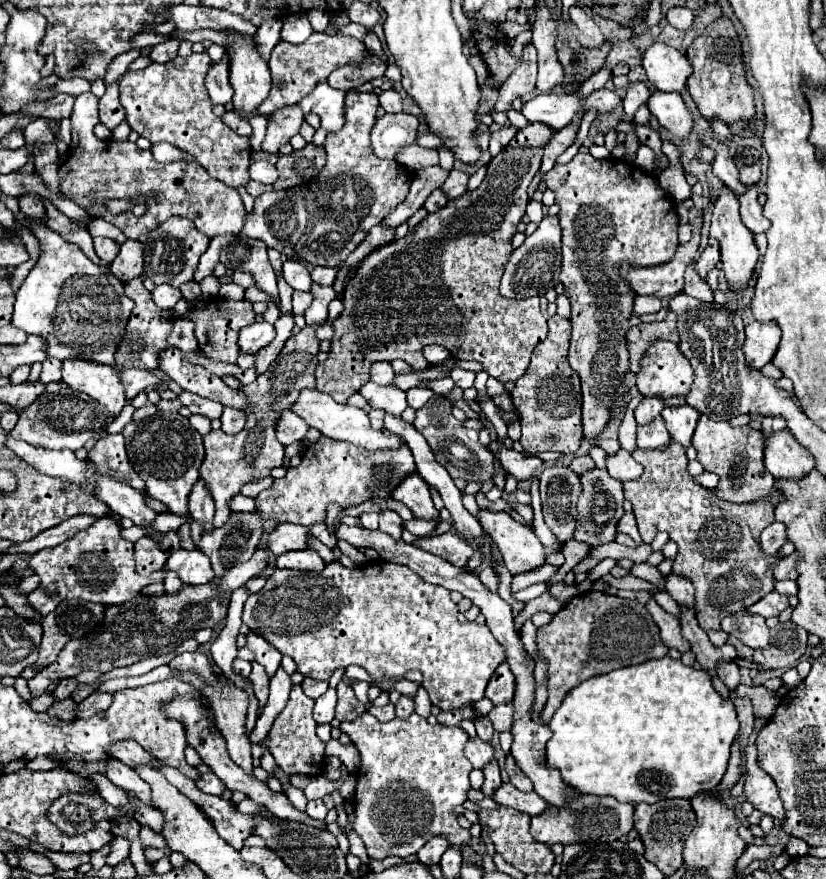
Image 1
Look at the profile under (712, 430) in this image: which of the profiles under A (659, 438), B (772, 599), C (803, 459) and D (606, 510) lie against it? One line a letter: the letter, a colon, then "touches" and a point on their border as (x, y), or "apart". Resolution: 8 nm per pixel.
A: apart
B: apart
C: touches (763, 462)
D: apart

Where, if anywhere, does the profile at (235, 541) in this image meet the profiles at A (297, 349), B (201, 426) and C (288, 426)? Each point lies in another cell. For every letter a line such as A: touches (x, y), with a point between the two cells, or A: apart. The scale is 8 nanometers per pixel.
A: touches (224, 521)
B: apart
C: apart

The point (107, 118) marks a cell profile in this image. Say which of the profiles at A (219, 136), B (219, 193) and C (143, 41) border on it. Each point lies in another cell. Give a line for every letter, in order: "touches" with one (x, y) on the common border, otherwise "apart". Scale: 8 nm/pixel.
A: touches (119, 100)
B: touches (98, 110)
C: apart

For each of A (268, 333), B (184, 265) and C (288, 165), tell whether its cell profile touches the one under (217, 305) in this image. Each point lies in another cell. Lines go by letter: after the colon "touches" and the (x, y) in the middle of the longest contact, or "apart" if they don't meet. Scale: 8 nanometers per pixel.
A: touches (239, 332)
B: apart
C: apart

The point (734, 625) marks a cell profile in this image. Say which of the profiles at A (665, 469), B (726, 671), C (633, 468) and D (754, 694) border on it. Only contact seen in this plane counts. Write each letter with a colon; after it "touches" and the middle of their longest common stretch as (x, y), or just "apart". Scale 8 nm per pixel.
A: touches (729, 615)
B: apart
C: apart
D: apart

